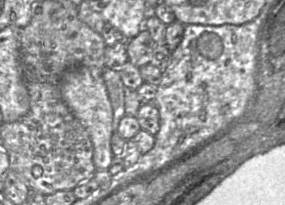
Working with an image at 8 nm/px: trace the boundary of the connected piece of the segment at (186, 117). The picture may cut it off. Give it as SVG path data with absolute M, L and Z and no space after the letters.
M252 20L241 24L223 24L218 26L187 24L184 25L182 39L171 52L168 66L162 72L162 78L156 87L155 105L159 112L159 129L153 147L141 154L136 163L114 175L116 181L126 186L129 180L155 173L186 153L197 148L211 137L223 132L245 111L245 105L251 96L257 74L258 27L252 27Z

